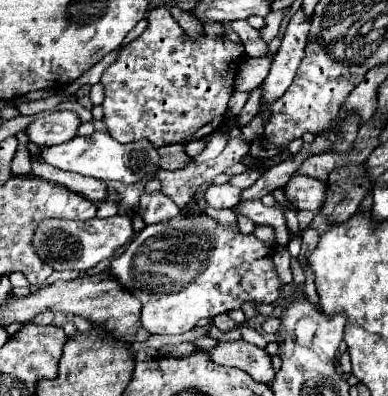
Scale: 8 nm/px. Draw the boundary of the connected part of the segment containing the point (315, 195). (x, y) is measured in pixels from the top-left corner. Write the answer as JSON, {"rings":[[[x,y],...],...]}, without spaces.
{"rings":[[[294,176],[284,186],[286,198],[298,206],[298,210],[310,210],[320,212],[328,200],[328,184],[320,182],[310,176]]]}

